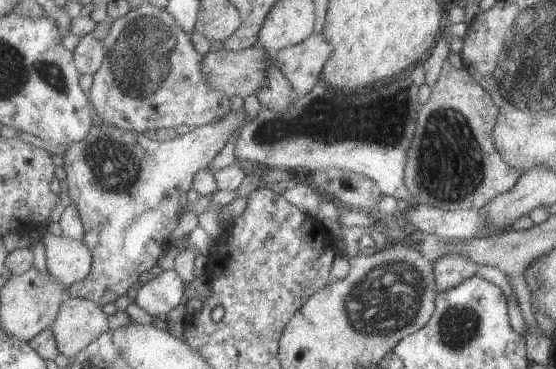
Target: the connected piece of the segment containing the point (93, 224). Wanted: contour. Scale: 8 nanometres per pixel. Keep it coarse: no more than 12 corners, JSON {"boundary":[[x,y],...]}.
{"boundary":[[104,123],[62,156],[106,306],[172,246],[194,177],[240,128],[155,141]]}

